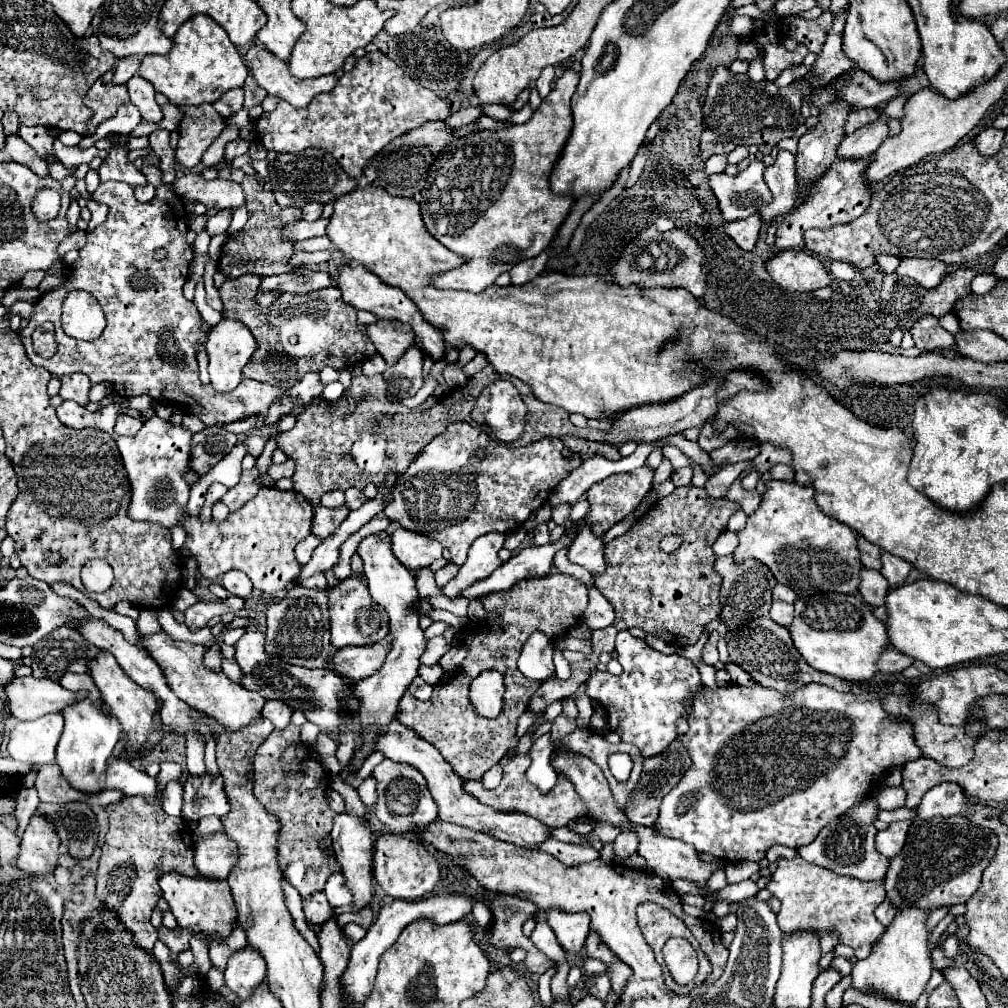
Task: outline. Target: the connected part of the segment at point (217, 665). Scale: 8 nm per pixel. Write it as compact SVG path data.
M215 641L215 645L211 649L207 649L205 665L213 667L213 669L221 669L221 651L219 651L219 643L217 641Z

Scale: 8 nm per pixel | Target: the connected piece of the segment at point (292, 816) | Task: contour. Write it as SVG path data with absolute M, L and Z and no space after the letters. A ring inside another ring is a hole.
M289 725L283 731L273 731L255 753L255 797L267 807L267 811L275 813L281 819L279 833L279 865L287 881L301 893L301 897L311 895L313 891L323 891L329 875L339 871L335 859L327 859L321 853L317 839L327 837L333 827L335 811L329 807L325 789L329 781L329 773L321 765L321 761L311 755L311 751L301 741L301 727ZM287 747L295 747L295 759L289 767L281 767L281 755Z

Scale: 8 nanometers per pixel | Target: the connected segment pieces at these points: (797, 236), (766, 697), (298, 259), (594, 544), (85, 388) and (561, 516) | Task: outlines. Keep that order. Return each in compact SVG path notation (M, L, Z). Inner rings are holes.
M835 159L825 171L825 175L813 185L805 201L797 205L797 211L787 213L783 219L777 223L777 241L775 249L805 249L803 233L807 229L827 229L839 223L851 223L857 219L869 205L871 205L871 185L863 181L863 173L869 167L871 159Z
M725 685L725 687L717 687L717 689L707 689L707 687L699 687L695 699L693 699L693 709L691 715L687 719L689 723L689 731L683 735L683 745L691 755L691 767L687 769L687 773L683 775L683 779L679 781L679 785L663 797L661 803L661 811L659 811L659 819L655 823L655 831L663 837L673 837L673 839L681 839L689 845L693 845L699 853L709 853L717 859L723 861L761 861L767 853L767 849L771 849L773 845L785 845L791 849L799 849L803 845L809 845L821 831L821 827L825 827L825 823L839 819L841 815L845 815L845 811L849 807L853 807L853 803L857 803L857 799L861 799L861 795L867 795L867 791L873 789L875 781L883 775L883 771L897 767L897 765L905 765L917 757L921 757L919 747L913 741L913 725L905 723L901 719L893 719L883 707L881 707L881 699L877 699L877 695L873 693L863 693L863 695L853 695L853 693L839 693L833 691L825 685L807 685L801 687L793 693L777 693L777 691L769 691L767 687L741 687L741 685Z
M329 250L317 252L297 252L298 253L295 253L289 262L291 267L299 268L301 266L318 265L328 261L331 257L331 251Z
M583 527L581 533L577 533L573 545L569 547L569 561L583 565L587 571L591 573L599 573L605 571L605 561L603 561L603 537L595 535L591 531L591 527Z
M73 373L73 375L63 375L59 377L61 381L61 389L59 389L59 395L63 399L71 399L79 405L85 405L89 403L89 389L91 389L91 381L87 375L81 375L81 373Z
M561 503L561 505L555 505L555 507L553 507L553 521L565 529L565 535L567 535L571 529L577 527L577 523L571 523L571 521L569 521L569 511L571 511L571 505L569 505L569 503Z

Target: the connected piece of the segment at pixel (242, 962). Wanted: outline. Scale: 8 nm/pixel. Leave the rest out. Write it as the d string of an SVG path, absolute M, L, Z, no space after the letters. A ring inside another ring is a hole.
M251 947L235 951L233 957L229 957L225 967L225 983L233 993L237 993L241 1001L245 1001L263 979L265 961Z

